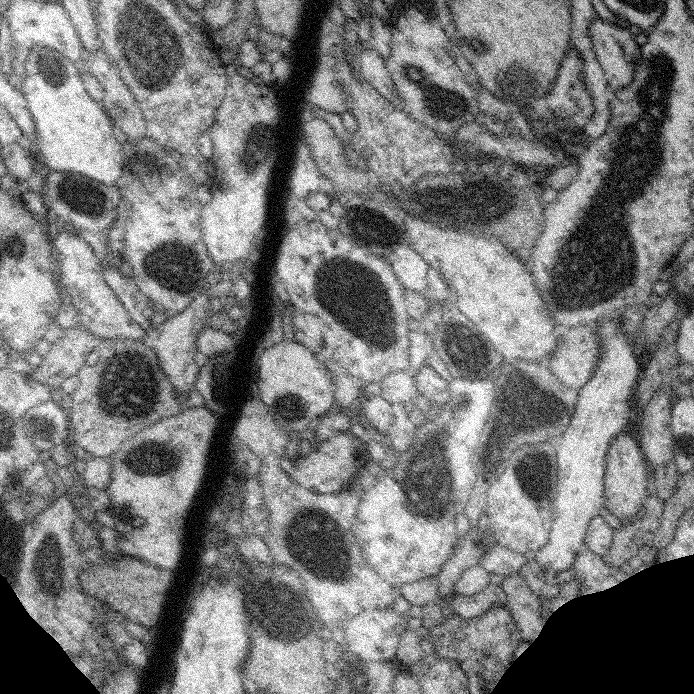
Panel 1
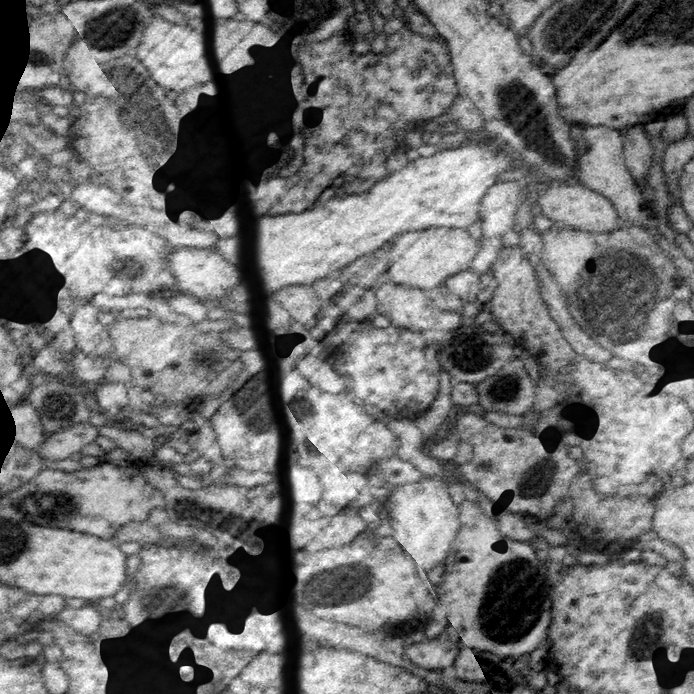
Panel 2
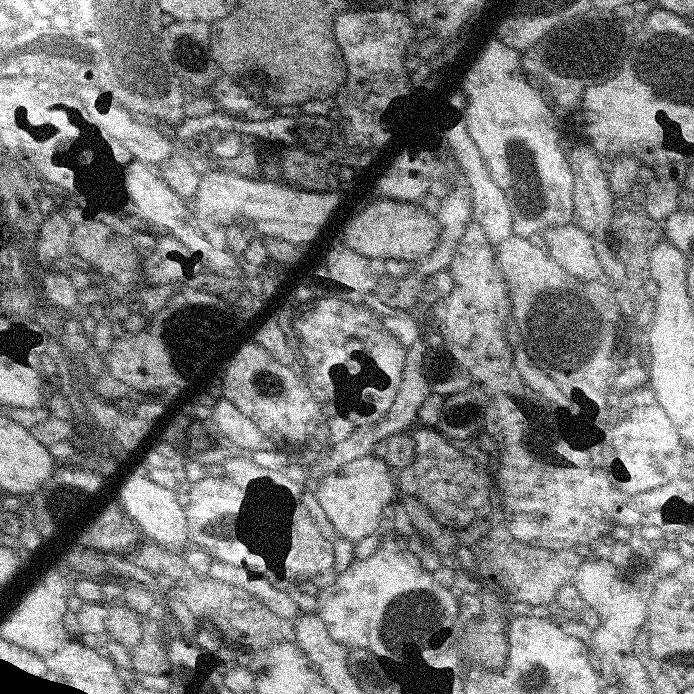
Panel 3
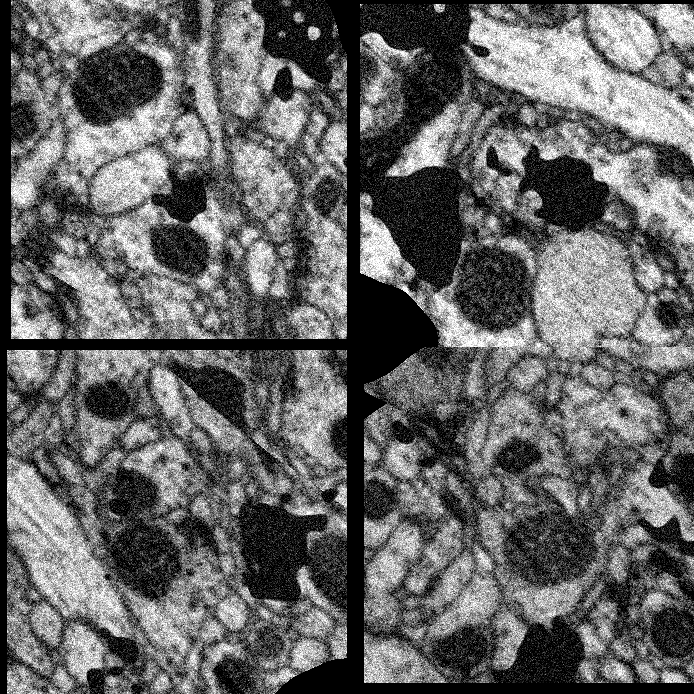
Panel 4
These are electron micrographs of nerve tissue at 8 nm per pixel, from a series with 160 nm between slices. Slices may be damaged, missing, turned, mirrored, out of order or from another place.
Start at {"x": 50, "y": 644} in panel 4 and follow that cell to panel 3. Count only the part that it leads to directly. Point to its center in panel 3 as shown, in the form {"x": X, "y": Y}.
{"x": 179, "y": 173}

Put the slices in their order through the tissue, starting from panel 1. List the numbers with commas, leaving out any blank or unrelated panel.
1, 3, 2, 4

